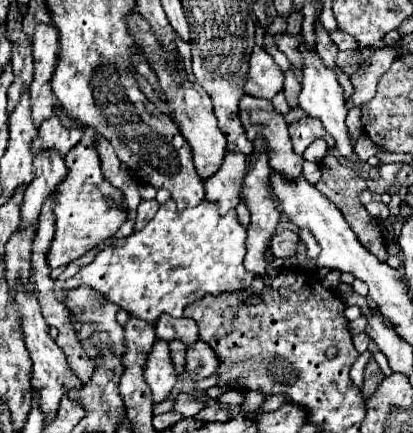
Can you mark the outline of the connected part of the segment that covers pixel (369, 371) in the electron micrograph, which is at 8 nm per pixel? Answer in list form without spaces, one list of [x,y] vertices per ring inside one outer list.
[[[370,358],[370,362],[366,364],[366,374],[364,374],[364,386],[362,386],[362,394],[364,394],[364,398],[368,398],[374,390],[376,390],[376,386],[378,386],[378,382],[382,382],[382,378],[384,378],[384,374],[382,374],[382,370],[378,368],[378,364],[376,364],[376,360],[374,358]]]

